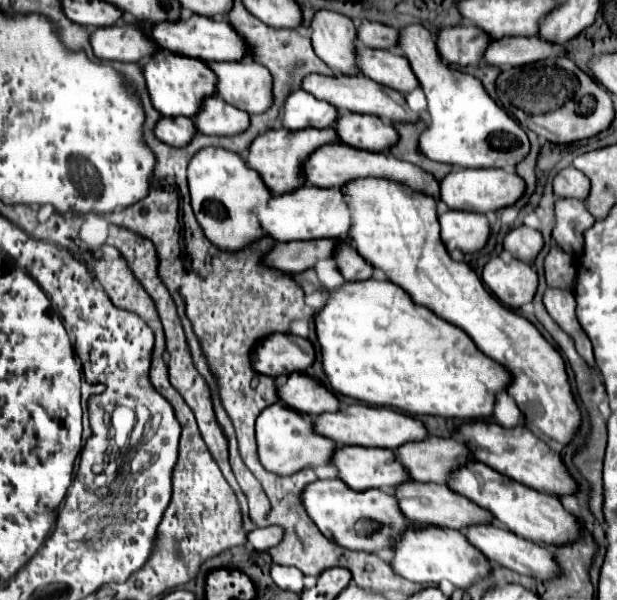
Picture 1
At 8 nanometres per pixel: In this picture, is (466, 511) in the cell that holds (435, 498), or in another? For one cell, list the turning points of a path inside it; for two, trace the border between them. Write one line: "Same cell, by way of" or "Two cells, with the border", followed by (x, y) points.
Same cell, by way of (451, 508)

